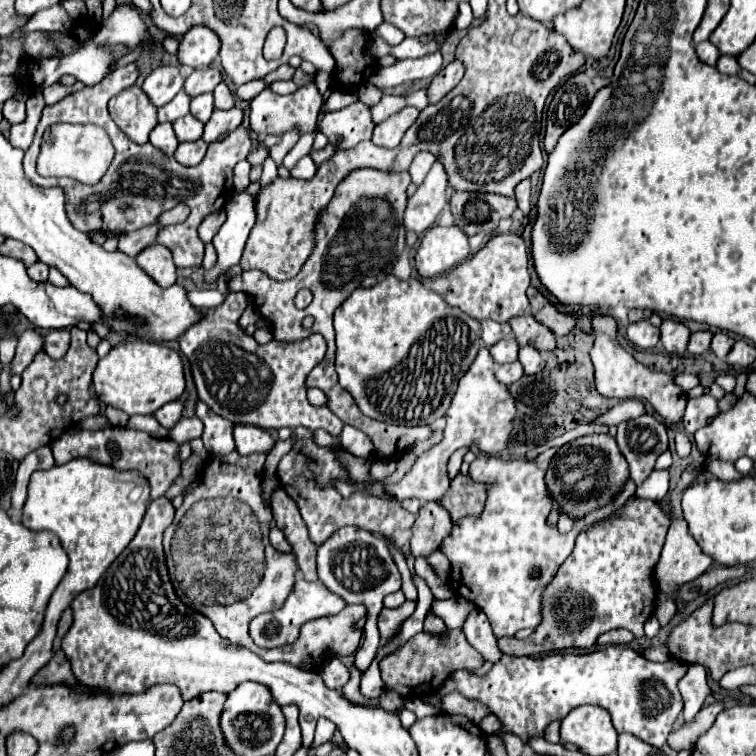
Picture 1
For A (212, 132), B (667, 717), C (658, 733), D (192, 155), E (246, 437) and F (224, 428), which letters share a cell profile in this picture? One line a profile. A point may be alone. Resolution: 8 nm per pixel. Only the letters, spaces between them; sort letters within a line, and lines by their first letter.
A
B C
D
E
F

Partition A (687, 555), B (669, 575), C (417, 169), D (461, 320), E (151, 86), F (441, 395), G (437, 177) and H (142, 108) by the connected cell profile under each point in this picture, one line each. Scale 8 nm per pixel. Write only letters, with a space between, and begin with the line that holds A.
A B
C
D F
E
G
H

